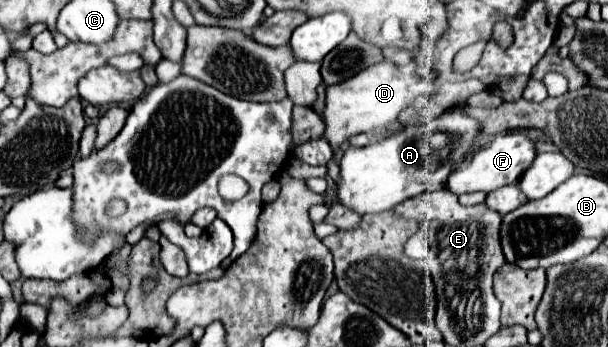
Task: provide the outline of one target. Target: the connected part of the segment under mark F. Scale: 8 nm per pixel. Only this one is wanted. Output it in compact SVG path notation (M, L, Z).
M523 133L497 135L487 147L473 153L469 159L463 161L461 167L457 167L449 175L447 189L451 189L457 195L469 193L469 191L485 191L485 193L495 191L503 185L517 183L521 179L521 173L525 173L525 169L529 169L533 159L535 159L535 145L527 135L523 135Z

